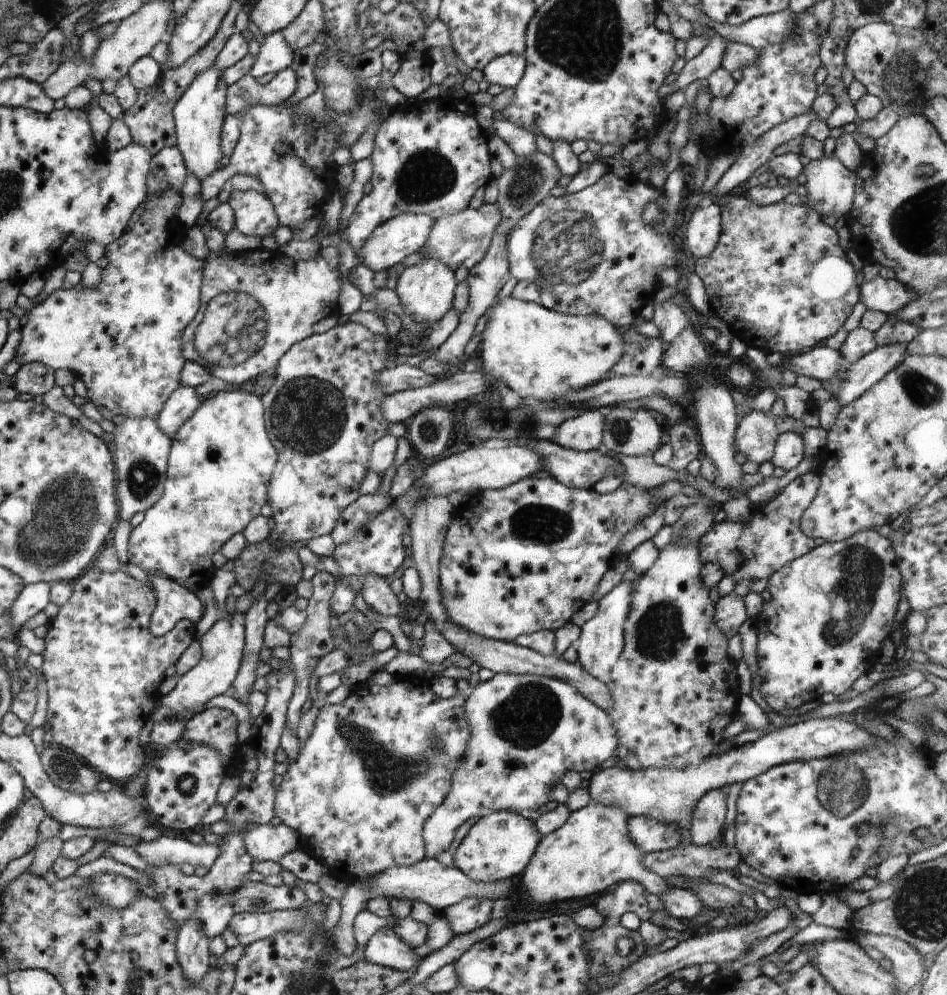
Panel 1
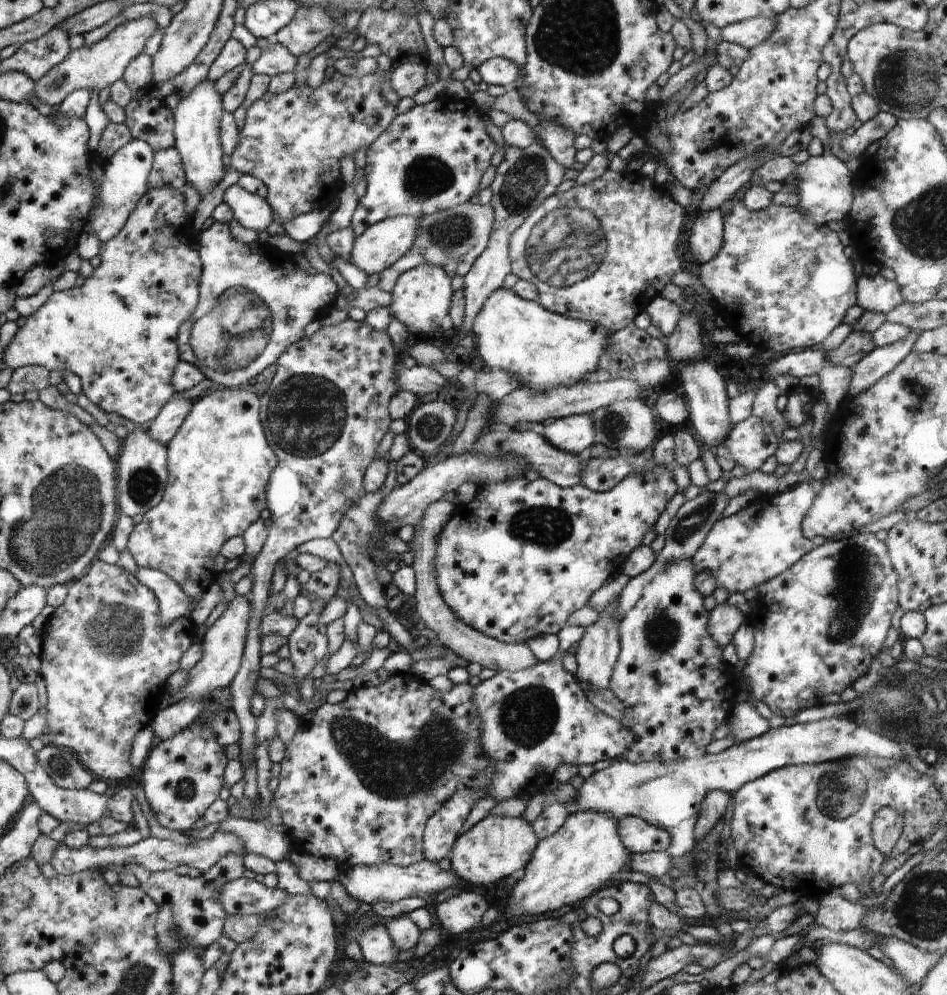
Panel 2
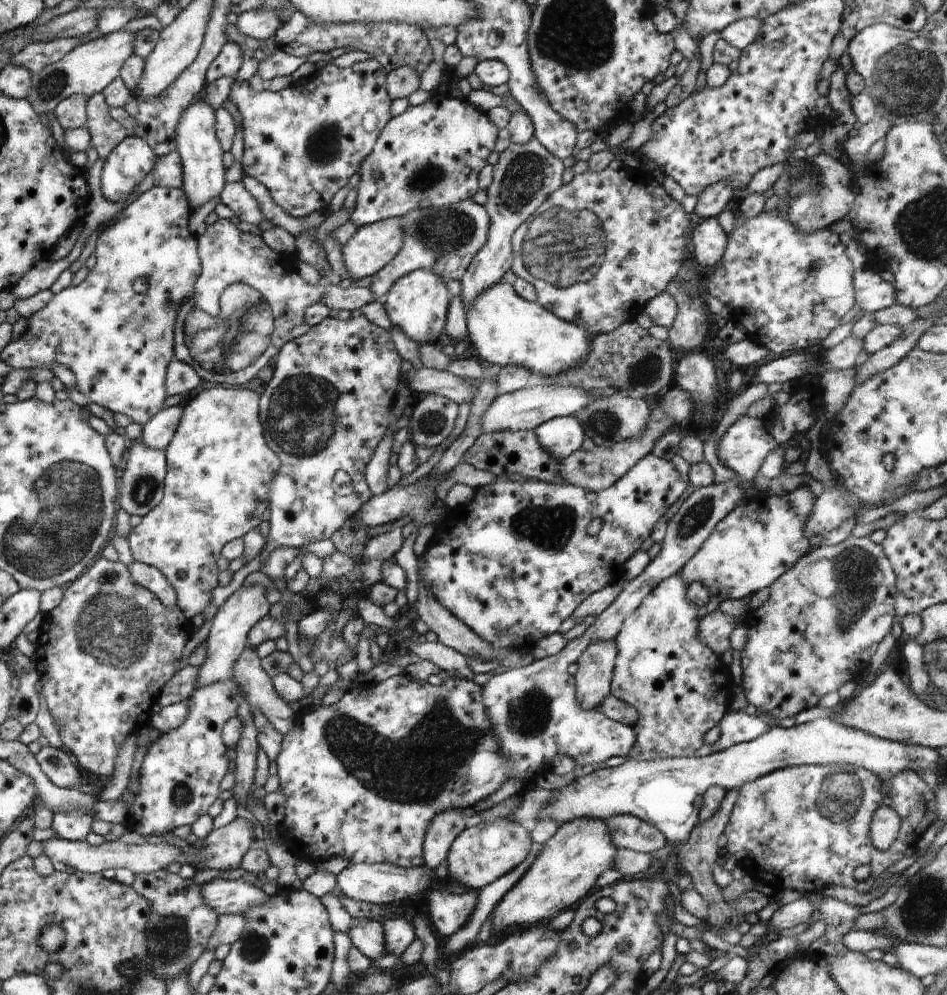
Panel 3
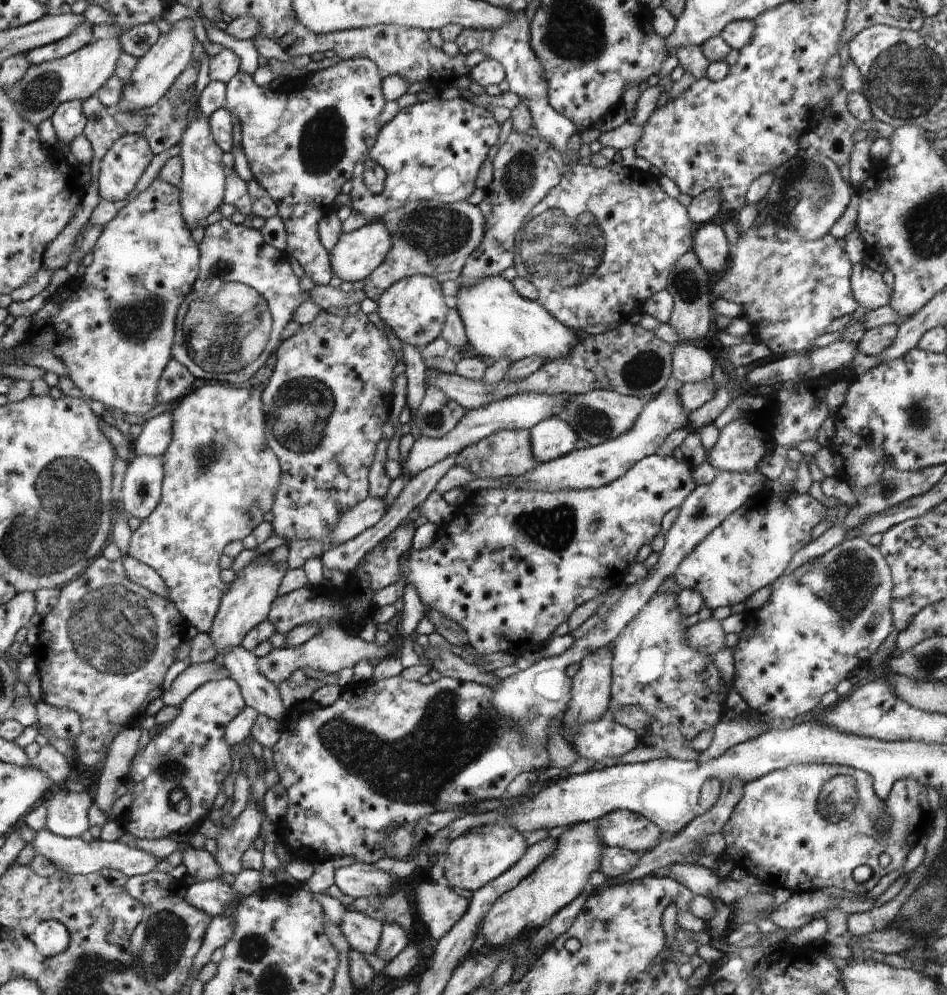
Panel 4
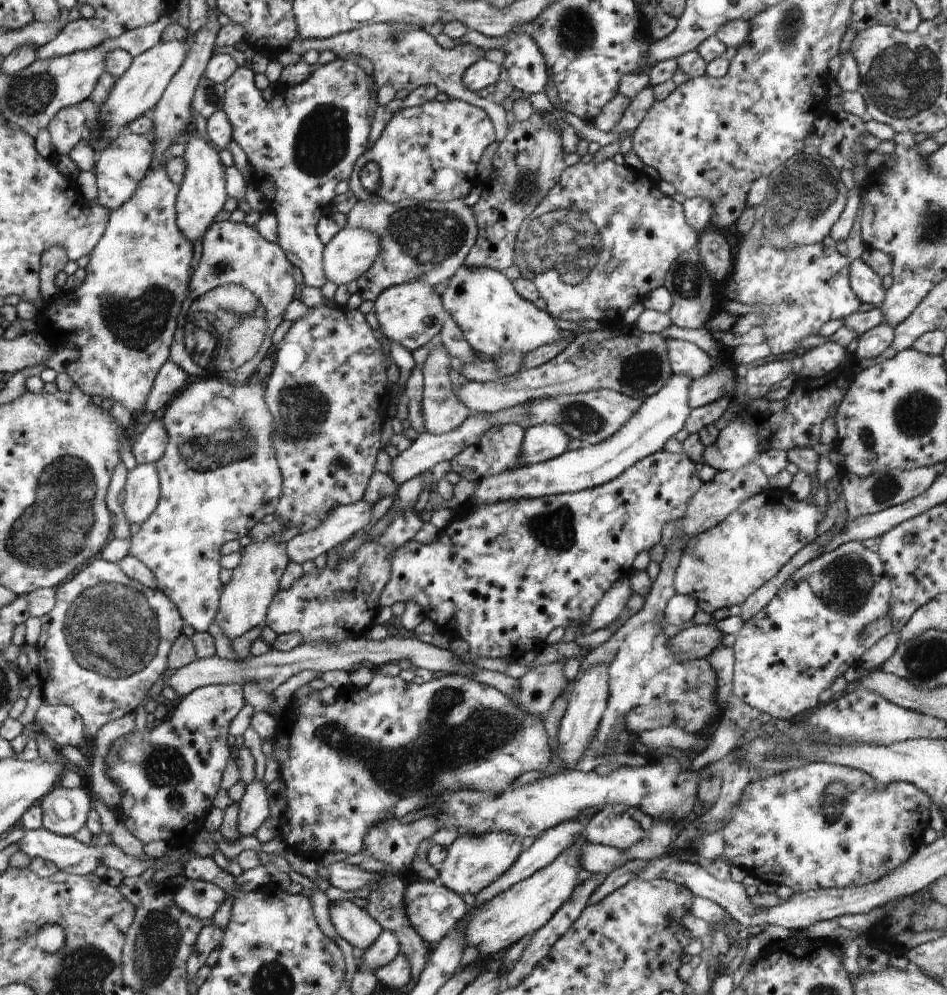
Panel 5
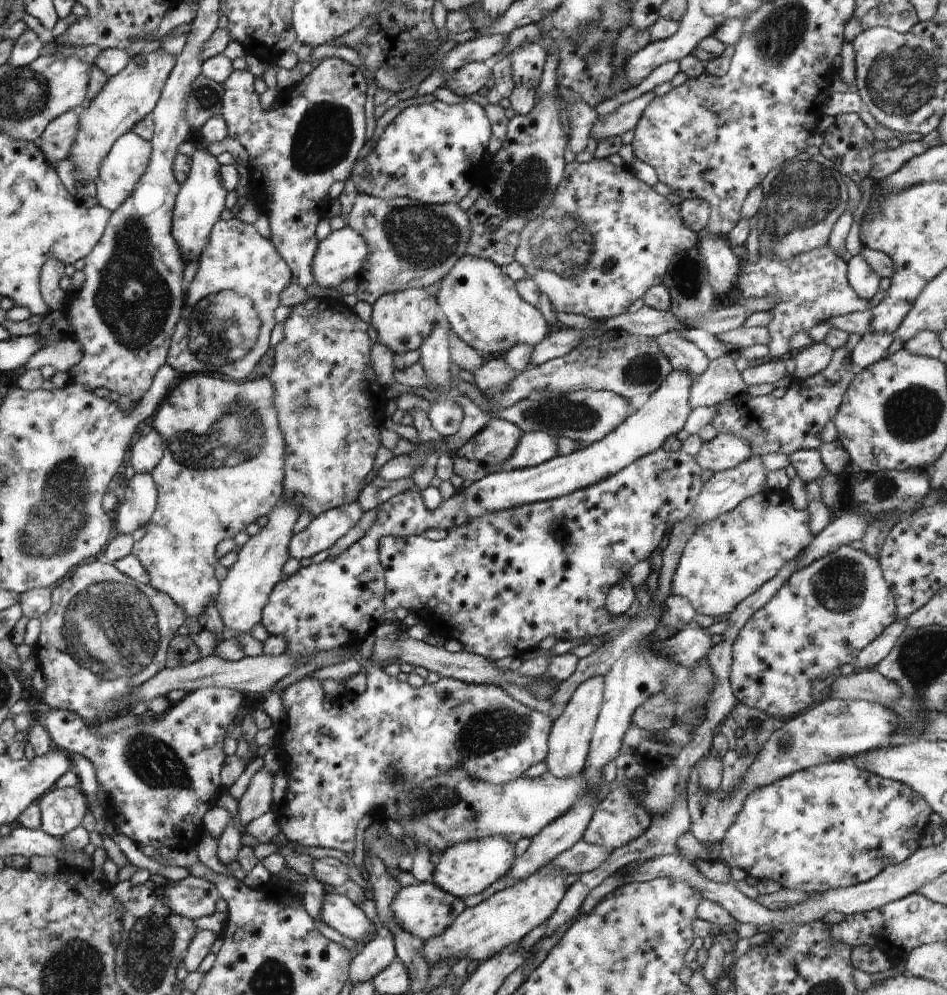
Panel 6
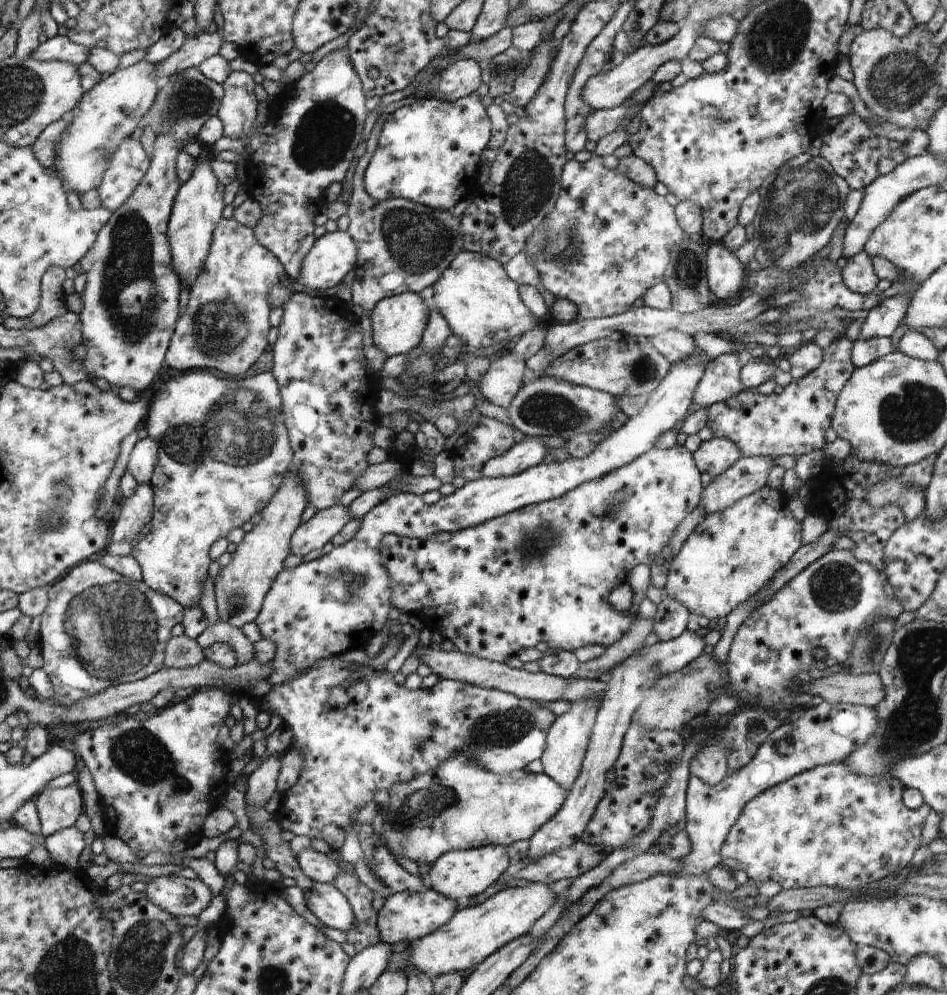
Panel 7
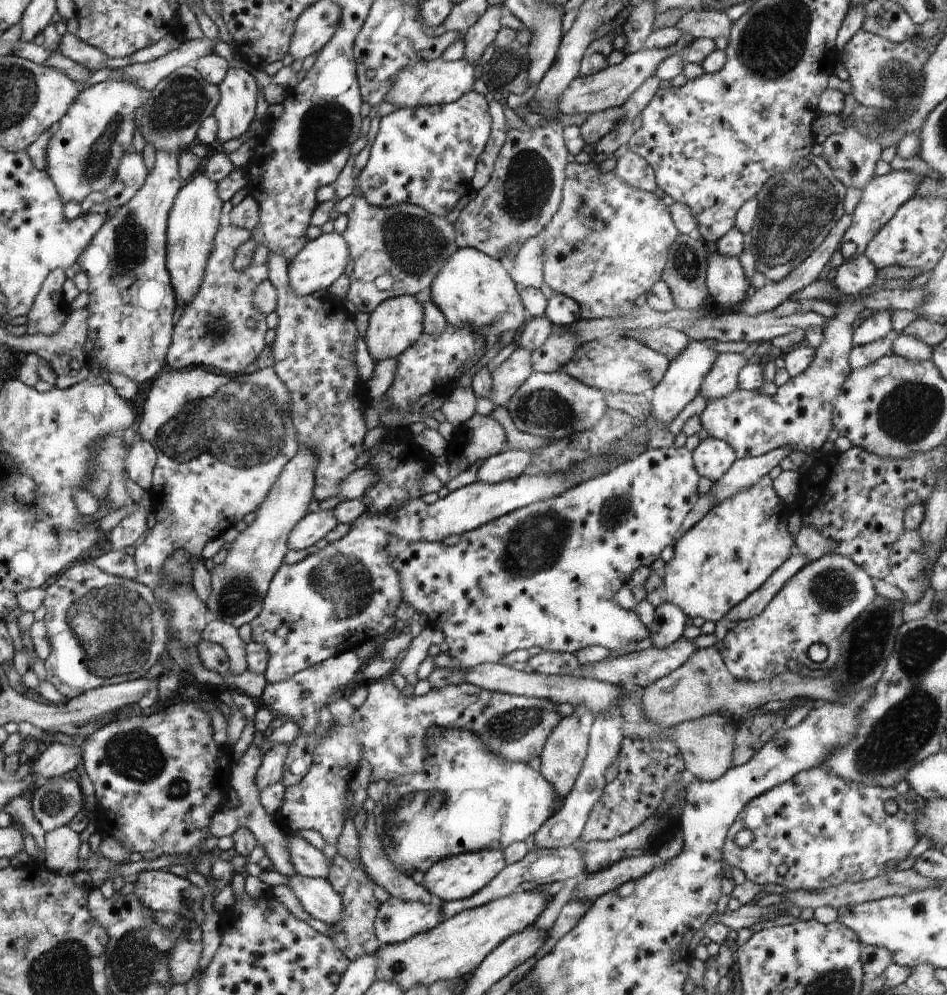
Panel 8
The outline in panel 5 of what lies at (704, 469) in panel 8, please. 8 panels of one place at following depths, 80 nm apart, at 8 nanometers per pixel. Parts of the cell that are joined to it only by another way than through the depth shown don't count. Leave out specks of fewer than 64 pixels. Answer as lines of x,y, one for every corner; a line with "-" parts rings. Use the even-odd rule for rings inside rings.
732,422
720,431
714,444
705,448
703,463
717,472
740,470
740,468
746,468
748,464
756,462
760,453
760,442
758,442
756,430
748,423

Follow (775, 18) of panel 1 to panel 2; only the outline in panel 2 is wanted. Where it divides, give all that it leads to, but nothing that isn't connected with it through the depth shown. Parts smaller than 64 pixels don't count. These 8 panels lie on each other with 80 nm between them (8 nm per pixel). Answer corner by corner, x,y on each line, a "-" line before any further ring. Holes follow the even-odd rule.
752,17
729,24
721,30
724,41
743,46
747,51
764,39
768,39
776,26
776,20
764,17

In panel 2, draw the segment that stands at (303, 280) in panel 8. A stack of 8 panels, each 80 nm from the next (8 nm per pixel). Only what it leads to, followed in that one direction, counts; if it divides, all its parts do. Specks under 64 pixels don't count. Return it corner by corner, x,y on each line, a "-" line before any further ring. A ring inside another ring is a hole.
398,215
381,220
380,223
368,227
360,236
354,239
350,262
354,263
362,272
368,274
380,274
386,268
392,267
398,259
402,259
418,240
421,221
417,217

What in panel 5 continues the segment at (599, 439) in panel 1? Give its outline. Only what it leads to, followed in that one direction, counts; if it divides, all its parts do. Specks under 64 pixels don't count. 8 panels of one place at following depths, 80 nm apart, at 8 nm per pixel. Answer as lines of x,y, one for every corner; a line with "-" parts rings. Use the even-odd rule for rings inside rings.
536,424
525,430
522,450
520,450
520,467
539,464
565,455
570,436
562,432
558,424

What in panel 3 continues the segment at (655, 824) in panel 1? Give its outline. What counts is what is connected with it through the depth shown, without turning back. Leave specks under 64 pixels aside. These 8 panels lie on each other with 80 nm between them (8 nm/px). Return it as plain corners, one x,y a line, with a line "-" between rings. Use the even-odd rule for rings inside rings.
621,814
605,820
613,845
639,853
655,853
666,846
667,840
658,827
631,814

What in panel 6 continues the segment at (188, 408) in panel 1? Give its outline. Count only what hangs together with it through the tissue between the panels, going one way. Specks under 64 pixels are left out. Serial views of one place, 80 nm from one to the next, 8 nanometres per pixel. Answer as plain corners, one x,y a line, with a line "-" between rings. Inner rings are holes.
152,428
150,433
136,439
131,446
129,464
132,464
134,472
153,472
156,464
161,463
162,456
165,455
164,442
162,436

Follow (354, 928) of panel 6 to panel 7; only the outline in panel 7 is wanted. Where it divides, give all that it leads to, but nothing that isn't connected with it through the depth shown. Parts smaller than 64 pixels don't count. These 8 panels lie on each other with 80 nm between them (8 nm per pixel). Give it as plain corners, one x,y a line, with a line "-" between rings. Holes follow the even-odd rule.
314,882
312,890
304,894
305,904
324,927
341,930
348,934
356,928
354,910
346,896
333,884

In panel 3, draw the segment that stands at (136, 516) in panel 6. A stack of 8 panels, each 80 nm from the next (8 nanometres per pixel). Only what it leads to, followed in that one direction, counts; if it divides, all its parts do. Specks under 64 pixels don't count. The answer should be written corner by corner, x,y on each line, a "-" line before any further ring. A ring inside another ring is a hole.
140,438
128,442
122,455
121,499
119,503
128,514
143,517
158,506
163,497
164,479
168,470
165,451
151,449

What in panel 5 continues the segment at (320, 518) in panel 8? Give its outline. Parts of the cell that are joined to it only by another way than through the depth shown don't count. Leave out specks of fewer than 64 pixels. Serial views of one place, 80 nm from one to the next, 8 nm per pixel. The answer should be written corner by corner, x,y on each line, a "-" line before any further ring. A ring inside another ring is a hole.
360,500
352,505
338,506
328,518
314,530
298,534
286,543
289,562
302,565
314,561
321,554
328,554
334,547
346,542
368,525
372,518
374,504

